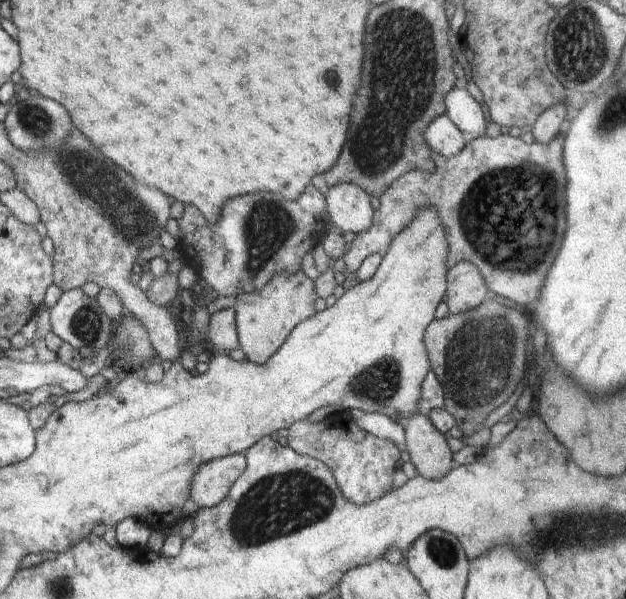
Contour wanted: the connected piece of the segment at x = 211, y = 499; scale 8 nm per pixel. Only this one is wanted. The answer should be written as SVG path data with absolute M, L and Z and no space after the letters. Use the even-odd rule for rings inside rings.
M229 455L200 464L190 482L191 500L199 507L219 504L233 483L243 474L246 457Z

